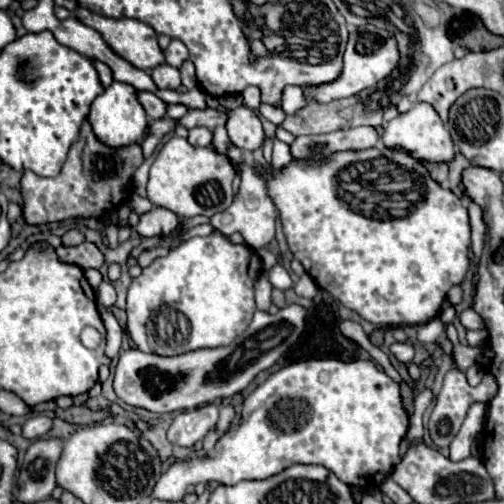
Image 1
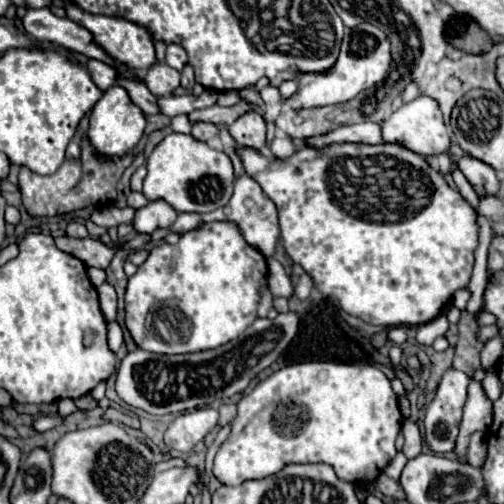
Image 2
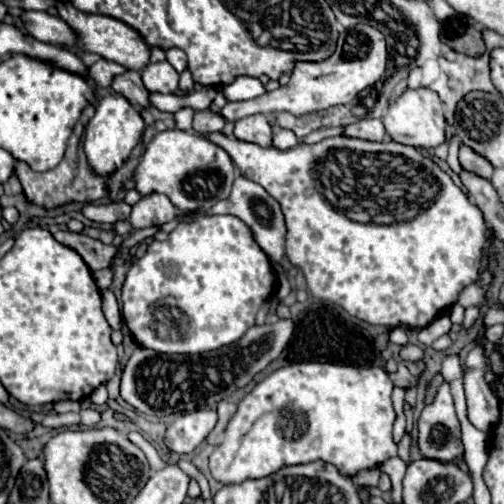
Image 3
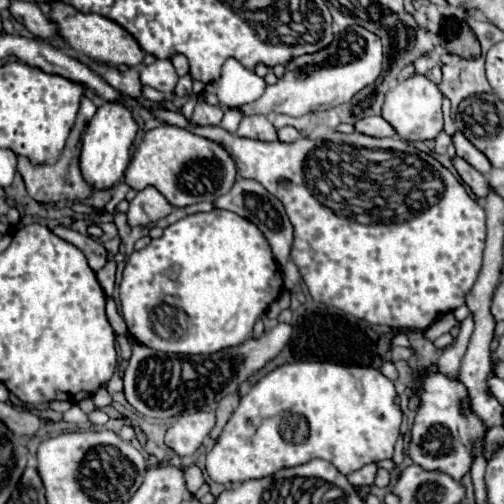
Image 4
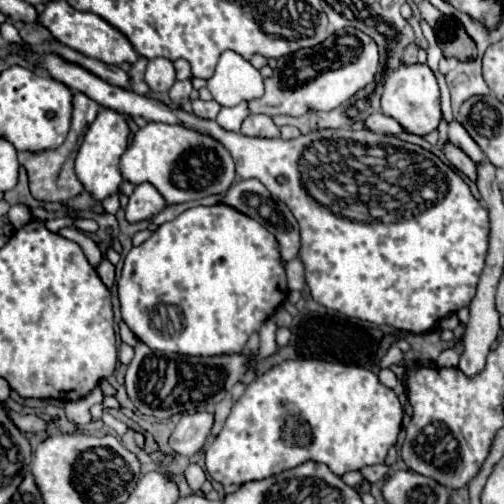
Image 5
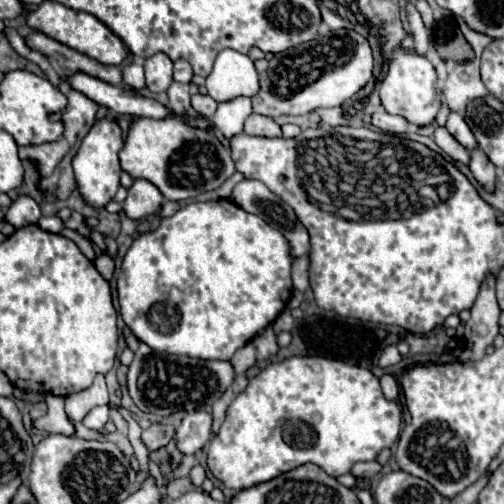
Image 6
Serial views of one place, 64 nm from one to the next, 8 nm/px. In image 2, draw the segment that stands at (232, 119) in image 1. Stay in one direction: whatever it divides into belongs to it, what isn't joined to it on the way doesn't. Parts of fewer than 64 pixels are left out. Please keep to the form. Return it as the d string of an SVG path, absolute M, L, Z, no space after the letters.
M246 112L228 126L230 136L244 148L262 150L266 142L266 122L258 112Z

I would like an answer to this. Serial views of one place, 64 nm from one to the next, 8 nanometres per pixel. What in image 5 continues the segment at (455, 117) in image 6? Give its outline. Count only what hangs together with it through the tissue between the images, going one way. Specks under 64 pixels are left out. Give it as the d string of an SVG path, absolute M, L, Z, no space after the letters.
M454 120L454 122L448 126L448 138L450 138L452 144L456 144L456 148L460 148L464 154L468 154L474 164L480 164L480 160L486 160L484 152L482 152L482 150L478 148L478 144L468 136L468 132L464 130L464 126L462 126L460 122Z

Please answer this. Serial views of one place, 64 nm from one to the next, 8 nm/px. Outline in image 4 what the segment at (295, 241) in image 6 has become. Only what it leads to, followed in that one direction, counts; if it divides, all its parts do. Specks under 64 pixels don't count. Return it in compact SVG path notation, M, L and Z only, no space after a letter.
M238 178L234 182L232 190L226 196L222 196L220 200L216 200L214 206L220 208L220 210L236 212L238 216L244 216L246 220L250 220L252 224L256 224L256 228L260 228L260 232L268 240L276 262L280 266L284 266L288 262L288 258L290 258L290 246L292 246L292 224L290 224L290 220L288 220L288 216L286 216L286 212L282 208L282 202L278 198L274 198L262 184Z

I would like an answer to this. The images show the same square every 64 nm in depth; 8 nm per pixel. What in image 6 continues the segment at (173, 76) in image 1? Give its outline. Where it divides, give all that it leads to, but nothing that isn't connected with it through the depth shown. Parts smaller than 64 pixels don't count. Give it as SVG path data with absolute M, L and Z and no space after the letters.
M154 54L144 62L146 70L146 88L150 92L166 92L170 84L174 82L172 78L172 60L166 54Z

